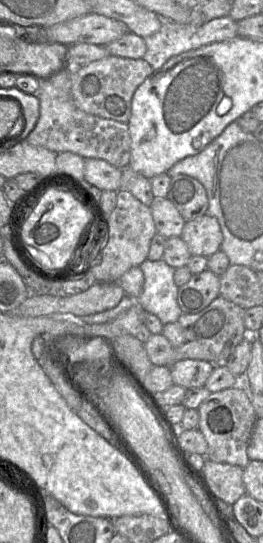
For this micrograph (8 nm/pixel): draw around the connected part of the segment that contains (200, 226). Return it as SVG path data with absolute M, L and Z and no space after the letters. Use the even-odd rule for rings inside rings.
M206 214L186 222L180 237L192 256L209 257L220 250L223 241L218 220Z

